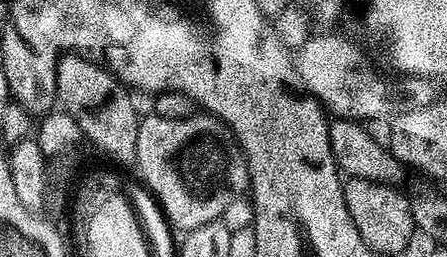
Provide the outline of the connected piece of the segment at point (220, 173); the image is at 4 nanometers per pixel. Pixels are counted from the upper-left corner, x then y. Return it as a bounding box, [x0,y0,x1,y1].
[135,113,249,232]

